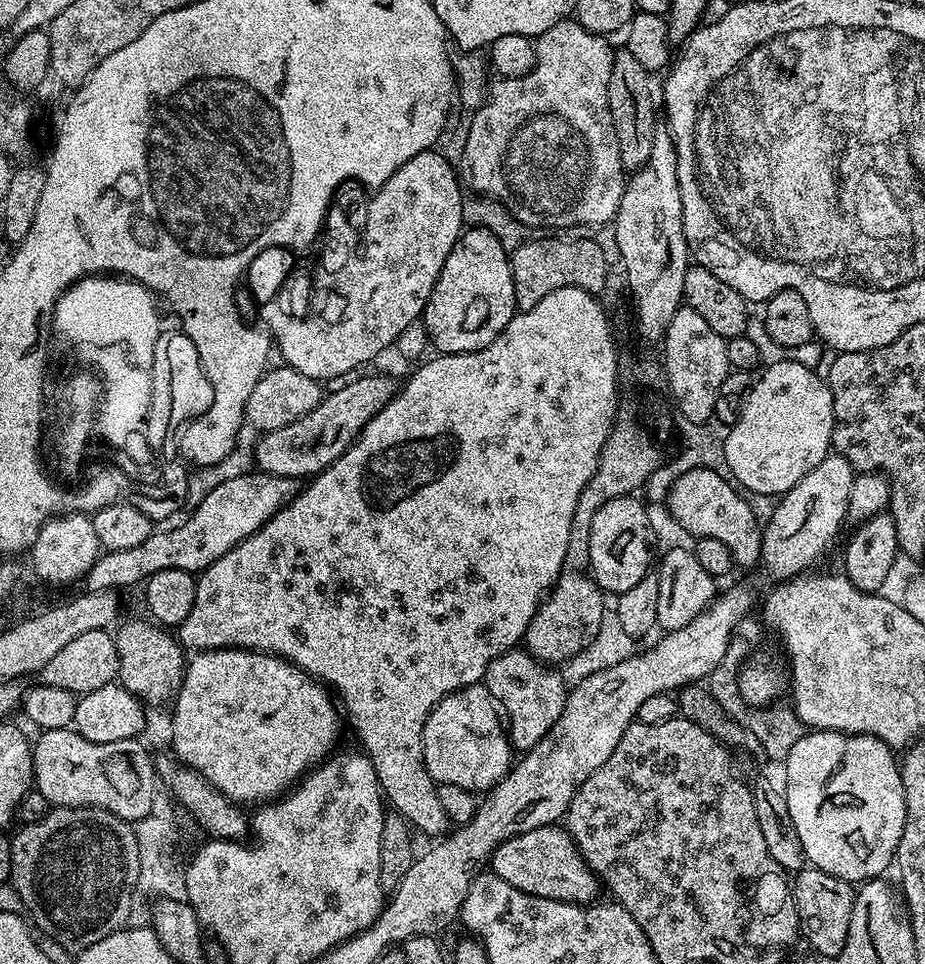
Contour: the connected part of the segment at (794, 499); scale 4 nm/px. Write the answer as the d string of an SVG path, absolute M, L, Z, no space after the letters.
M830 454L806 478L775 501L772 515L762 528L761 559L776 580L807 573L808 568L832 543L848 520L850 488L857 473L844 456Z

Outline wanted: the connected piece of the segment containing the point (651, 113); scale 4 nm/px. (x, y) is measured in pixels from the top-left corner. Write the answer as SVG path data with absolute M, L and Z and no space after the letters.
M620 50L613 55L610 86L606 86L606 102L610 106L610 118L618 138L620 161L626 170L642 167L646 158L650 158L650 149L654 147L654 134L658 127L658 100L652 97L652 80L653 73L648 72L646 66L634 58L634 54Z

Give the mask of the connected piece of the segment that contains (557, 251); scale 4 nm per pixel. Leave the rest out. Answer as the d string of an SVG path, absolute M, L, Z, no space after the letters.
M548 234L545 240L525 239L524 243L511 249L512 277L514 278L514 298L519 311L525 312L546 294L563 288L581 288L593 294L600 291L608 284L610 266L606 257L602 255L602 246L596 244L595 239L588 240L563 240L563 235Z

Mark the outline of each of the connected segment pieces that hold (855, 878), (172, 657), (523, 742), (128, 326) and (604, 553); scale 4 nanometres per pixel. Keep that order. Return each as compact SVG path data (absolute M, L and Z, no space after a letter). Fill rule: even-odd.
M812 730L806 736L798 739L794 748L790 750L788 759L782 764L784 769L784 785L782 791L785 800L788 801L790 818L794 827L798 830L798 838L802 838L802 850L805 861L813 868L820 868L826 874L836 876L839 880L849 882L867 882L884 874L887 868L895 861L898 842L902 838L902 826L906 822L906 798L902 790L902 778L900 777L900 764L894 757L893 749L889 748L878 738L873 736L851 736L848 732L822 732Z
M130 620L123 622L115 629L115 648L118 650L118 682L146 703L167 705L180 691L184 680L186 654L183 647L167 633L167 629L153 621ZM123 624L123 625L122 625ZM185 655L185 656L184 656Z
M517 646L510 652L503 652L490 666L486 666L483 685L496 701L499 711L506 717L508 739L516 750L533 748L558 722L562 706L566 706L570 688L559 676L555 667L541 664L523 647Z
M108 274L85 276L60 295L58 330L67 340L94 341L94 330L112 330L112 340L128 340L132 348L155 348L162 331L153 293L142 284Z
M635 495L619 496L610 502L606 502L606 506L602 506L594 514L592 525L590 526L590 562L592 563L592 575L596 577L598 586L604 589L608 594L619 594L630 590L630 586L634 586L638 582L642 582L642 578L649 575L651 566L654 564L654 556L652 560L652 520L648 517L648 512L644 509L644 504Z

